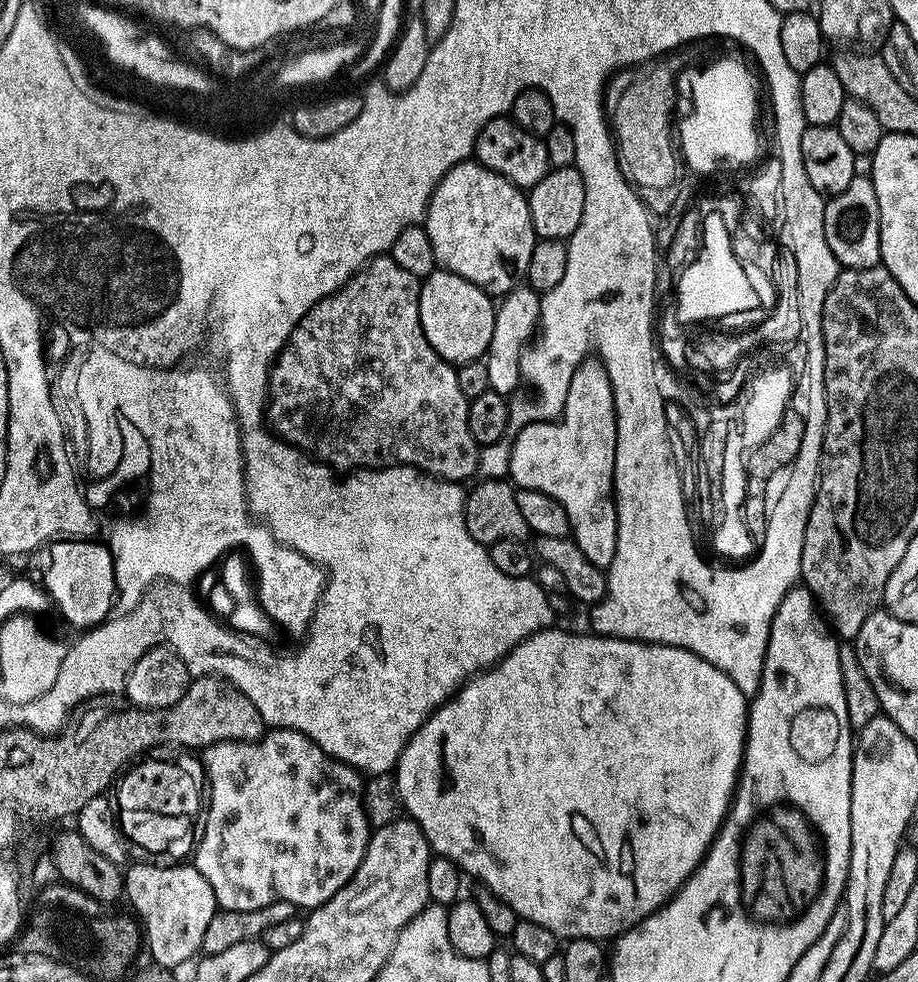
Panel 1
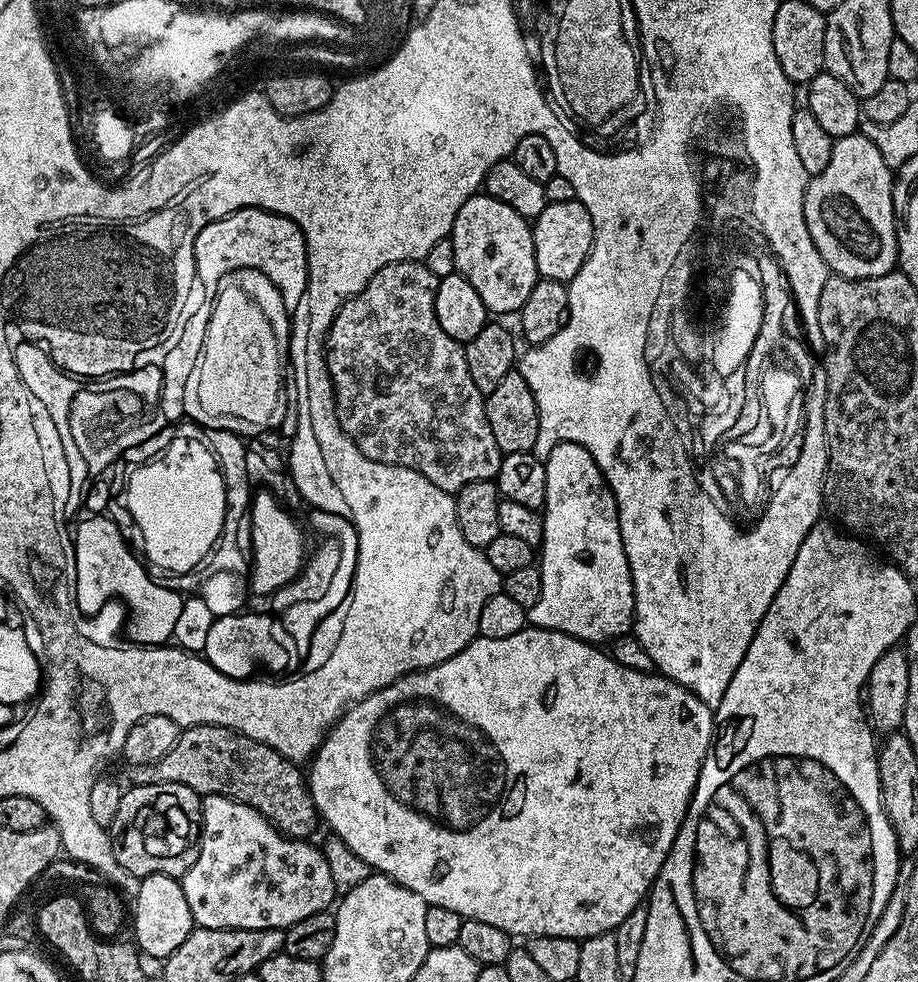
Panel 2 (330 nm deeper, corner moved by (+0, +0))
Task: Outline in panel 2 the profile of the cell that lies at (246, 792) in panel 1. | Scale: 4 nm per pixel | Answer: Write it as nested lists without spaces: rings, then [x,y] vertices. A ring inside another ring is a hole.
[[[225,796],[203,797],[200,818],[202,821],[202,827],[200,829],[200,849],[198,850],[198,858],[194,862],[194,866],[190,866],[190,870],[185,872],[182,877],[186,902],[190,906],[193,925],[202,928],[286,929],[294,922],[302,922],[302,918],[310,918],[310,914],[318,914],[319,912],[323,912],[333,907],[338,893],[334,886],[334,878],[330,878],[330,866],[326,866],[326,858],[324,857],[323,851],[321,851],[317,845],[315,848],[315,846],[312,845],[312,842],[309,842],[308,840],[291,840],[288,836],[283,836],[268,819],[262,814],[258,814],[258,810],[254,810],[242,802],[231,800]]]

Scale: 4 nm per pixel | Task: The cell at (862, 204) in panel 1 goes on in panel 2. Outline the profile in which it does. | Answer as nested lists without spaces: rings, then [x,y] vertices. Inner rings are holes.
[[[863,134],[839,137],[832,145],[830,163],[822,174],[811,177],[807,188],[802,192],[802,203],[806,214],[806,226],[810,230],[810,238],[814,238],[814,246],[818,246],[818,254],[826,262],[829,273],[845,276],[851,280],[881,276],[893,271],[898,264],[896,250],[896,211],[892,205],[893,169],[882,162],[882,154],[878,146],[870,142]]]

